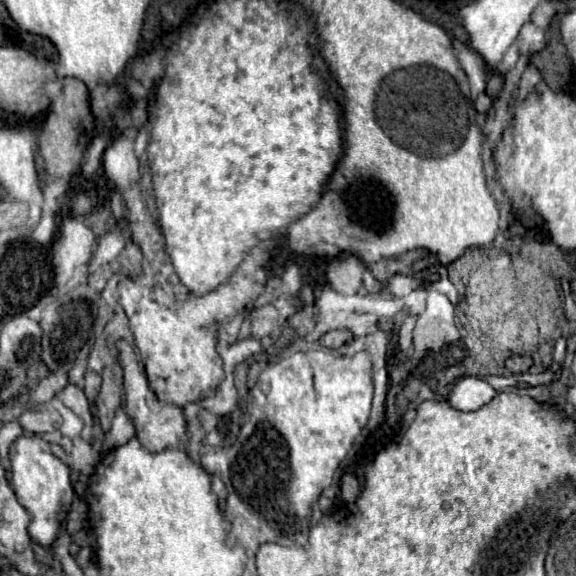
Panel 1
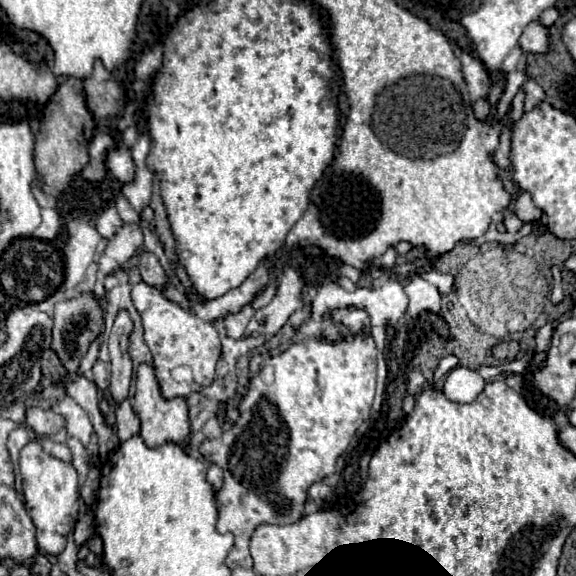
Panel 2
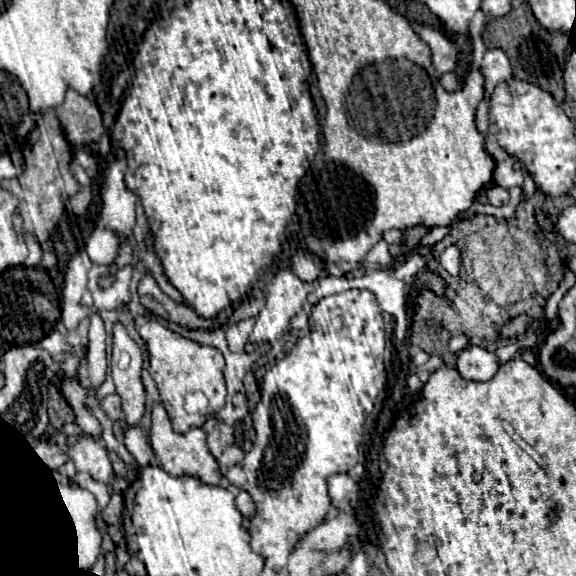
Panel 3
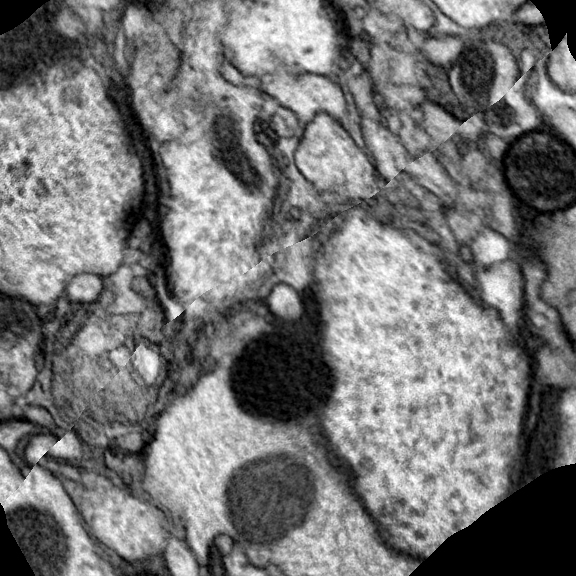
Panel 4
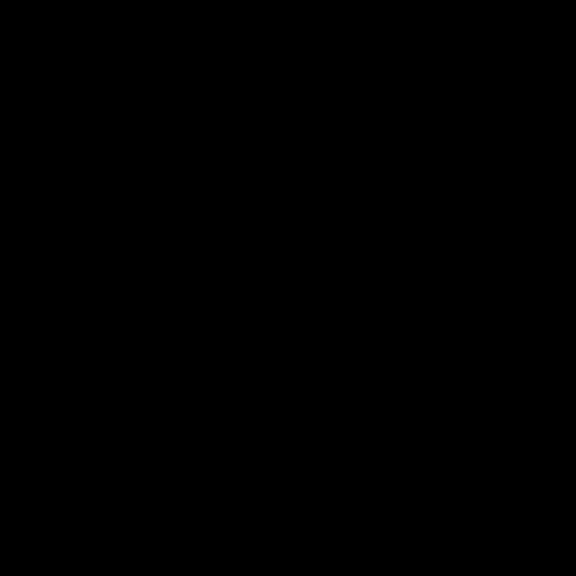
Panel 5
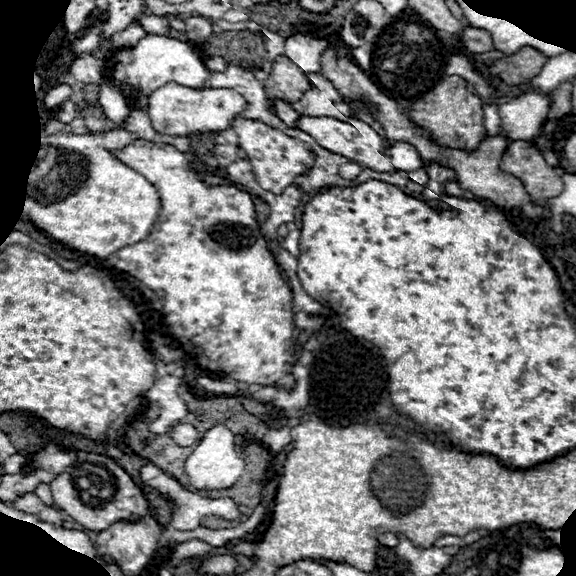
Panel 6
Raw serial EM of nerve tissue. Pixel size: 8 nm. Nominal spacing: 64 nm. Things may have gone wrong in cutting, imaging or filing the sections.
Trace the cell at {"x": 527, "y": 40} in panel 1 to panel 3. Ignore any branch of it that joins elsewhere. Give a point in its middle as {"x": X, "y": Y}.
{"x": 496, "y": 1}

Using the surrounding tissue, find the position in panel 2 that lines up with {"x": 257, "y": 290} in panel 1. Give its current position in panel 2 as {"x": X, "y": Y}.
{"x": 262, "y": 292}

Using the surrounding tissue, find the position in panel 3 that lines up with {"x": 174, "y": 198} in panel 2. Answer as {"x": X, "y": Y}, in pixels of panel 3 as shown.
{"x": 157, "y": 208}

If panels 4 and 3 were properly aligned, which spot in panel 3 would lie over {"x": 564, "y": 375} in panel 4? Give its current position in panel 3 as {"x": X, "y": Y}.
{"x": 81, "y": 106}

